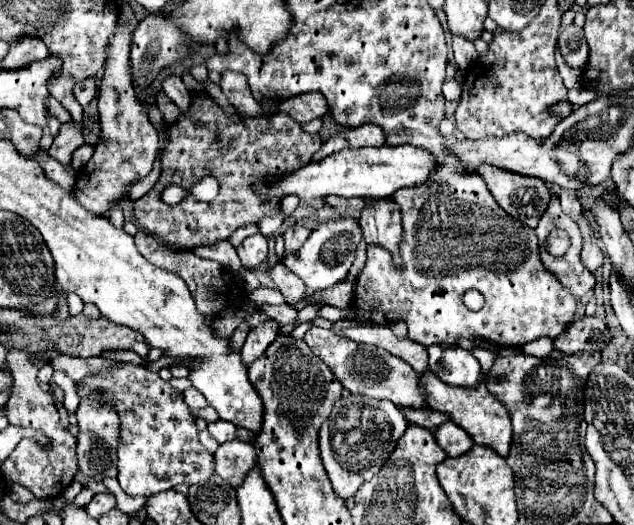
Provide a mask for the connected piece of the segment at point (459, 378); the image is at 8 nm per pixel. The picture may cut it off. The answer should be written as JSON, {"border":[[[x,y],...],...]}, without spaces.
{"border":[[[427,348],[429,352],[429,370],[441,378],[445,384],[451,386],[461,386],[461,388],[477,388],[481,382],[487,382],[491,378],[491,374],[481,370],[479,360],[465,348]]]}

